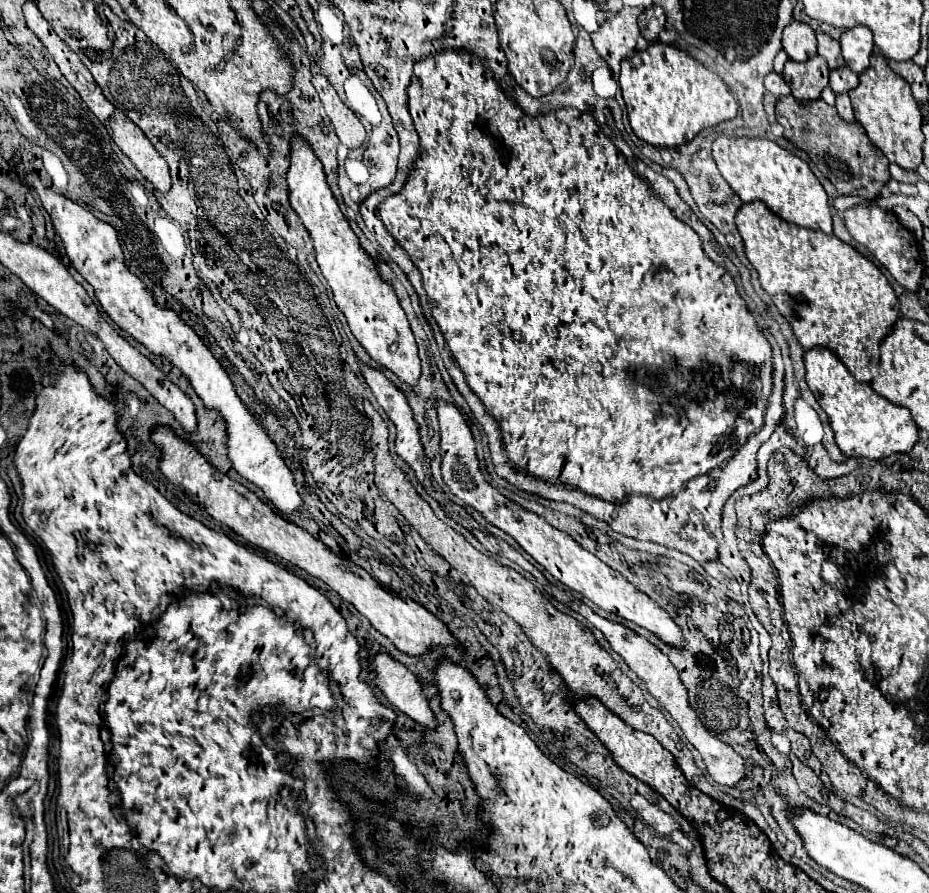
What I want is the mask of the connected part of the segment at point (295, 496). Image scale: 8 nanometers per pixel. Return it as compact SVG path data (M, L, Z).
M29 174L23 181L37 192L41 204L55 226L55 232L59 234L67 258L71 266L93 286L95 296L101 304L101 308L107 312L107 316L127 334L131 334L135 340L139 340L151 354L167 358L175 368L179 368L193 390L201 396L205 408L217 410L227 428L227 456L237 470L241 478L255 484L263 490L263 494L273 502L273 506L283 514L293 514L303 506L303 498L297 490L295 476L285 464L283 456L279 454L275 442L265 432L257 416L245 406L245 402L237 396L233 380L229 378L227 370L215 360L211 350L205 346L205 342L199 338L199 334L181 320L179 312L157 304L153 292L141 282L139 276L135 276L129 266L125 264L123 250L117 238L117 230L95 218L89 210L81 208L77 202L69 200L63 194L53 192L51 188L45 188L38 176Z

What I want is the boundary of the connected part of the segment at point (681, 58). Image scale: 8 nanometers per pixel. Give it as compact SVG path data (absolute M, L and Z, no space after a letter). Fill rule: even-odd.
M655 42L645 52L623 60L619 84L635 136L653 146L677 148L691 142L703 128L737 114L737 102L727 84L685 50L669 44Z

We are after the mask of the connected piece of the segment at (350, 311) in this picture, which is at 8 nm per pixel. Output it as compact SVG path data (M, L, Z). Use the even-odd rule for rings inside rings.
M301 134L293 136L291 144L291 166L287 170L287 184L289 184L289 202L291 208L301 218L303 226L307 228L313 246L317 264L333 290L333 298L339 310L345 314L351 334L359 340L359 344L369 352L373 360L383 364L385 368L393 370L401 382L409 384L413 390L421 376L421 364L417 356L417 344L405 312L391 288L375 270L373 260L361 248L355 232L349 228L339 204L327 184L325 170L317 154L309 150L309 142L301 138ZM397 342L397 348L389 348Z

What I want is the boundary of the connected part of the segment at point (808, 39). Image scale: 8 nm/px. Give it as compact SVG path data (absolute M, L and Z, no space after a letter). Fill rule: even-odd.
M791 22L783 30L783 50L795 62L805 62L817 54L815 32L803 22Z

